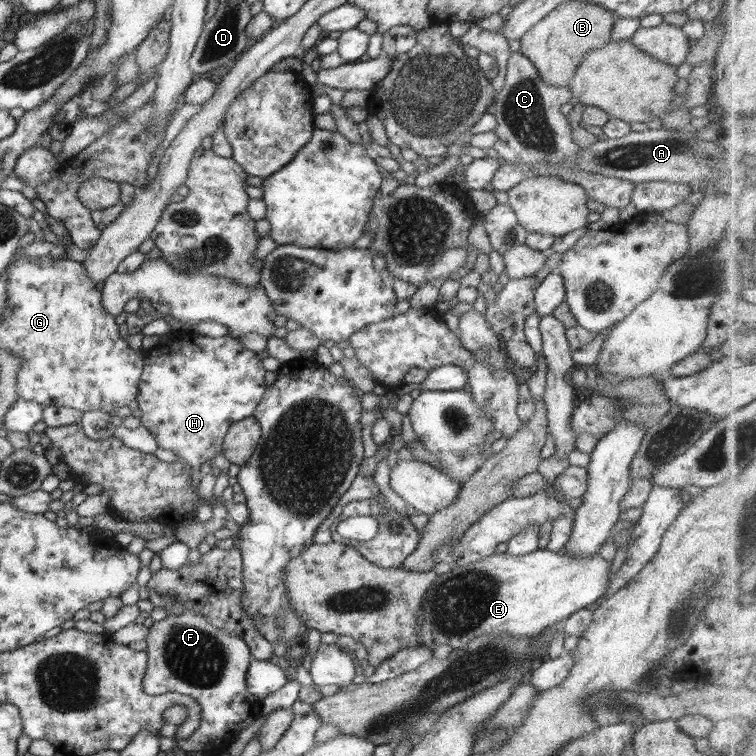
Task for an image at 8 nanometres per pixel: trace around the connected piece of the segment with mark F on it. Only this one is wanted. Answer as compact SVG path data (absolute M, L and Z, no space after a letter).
M186 609L178 615L168 615L161 621L154 621L145 640L148 667L142 677L144 693L157 696L168 692L178 692L194 698L202 707L200 726L196 728L196 732L192 732L192 736L188 738L172 736L176 740L175 748L180 748L186 753L204 752L206 744L214 742L216 738L231 742L260 714L260 701L249 692L248 685L246 685L247 670L253 658L250 647L242 637L222 627L214 627L198 609Z

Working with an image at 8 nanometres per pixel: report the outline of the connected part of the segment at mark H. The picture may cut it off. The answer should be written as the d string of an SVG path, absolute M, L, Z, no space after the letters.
M184 336L180 341L157 345L144 352L144 368L138 384L137 402L142 411L141 426L154 437L158 447L172 451L191 468L191 488L194 492L201 483L200 467L222 451L224 436L240 420L253 417L260 400L266 394L266 369L256 352L248 350L240 340L230 336Z

